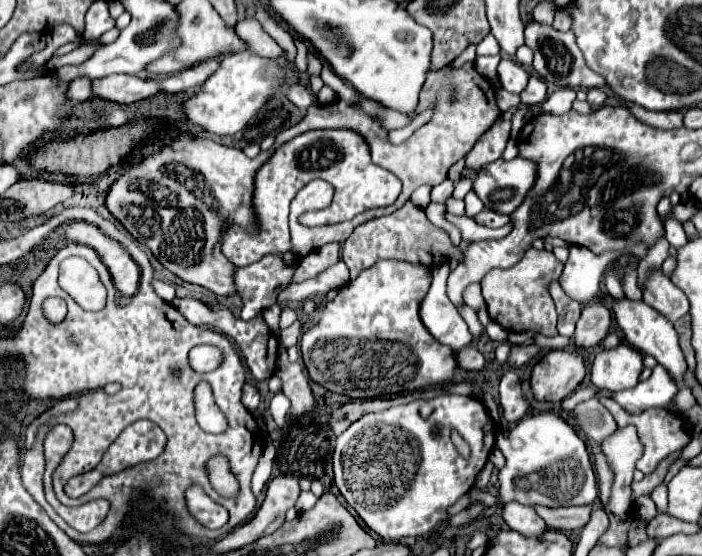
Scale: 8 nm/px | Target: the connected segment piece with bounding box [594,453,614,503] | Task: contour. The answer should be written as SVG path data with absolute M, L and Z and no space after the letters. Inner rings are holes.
M598 453L594 457L594 467L596 467L596 475L598 475L598 487L600 487L600 501L606 503L610 497L610 487L612 487L612 471L604 459L602 453Z

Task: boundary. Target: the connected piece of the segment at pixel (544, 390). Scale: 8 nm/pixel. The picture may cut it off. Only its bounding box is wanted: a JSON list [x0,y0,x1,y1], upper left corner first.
[530,349,584,403]

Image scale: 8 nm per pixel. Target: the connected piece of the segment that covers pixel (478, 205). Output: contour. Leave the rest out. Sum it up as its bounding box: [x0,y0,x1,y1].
[464,189,484,218]

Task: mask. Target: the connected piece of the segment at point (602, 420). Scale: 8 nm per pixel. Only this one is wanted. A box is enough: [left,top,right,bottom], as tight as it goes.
[574,399,616,443]

